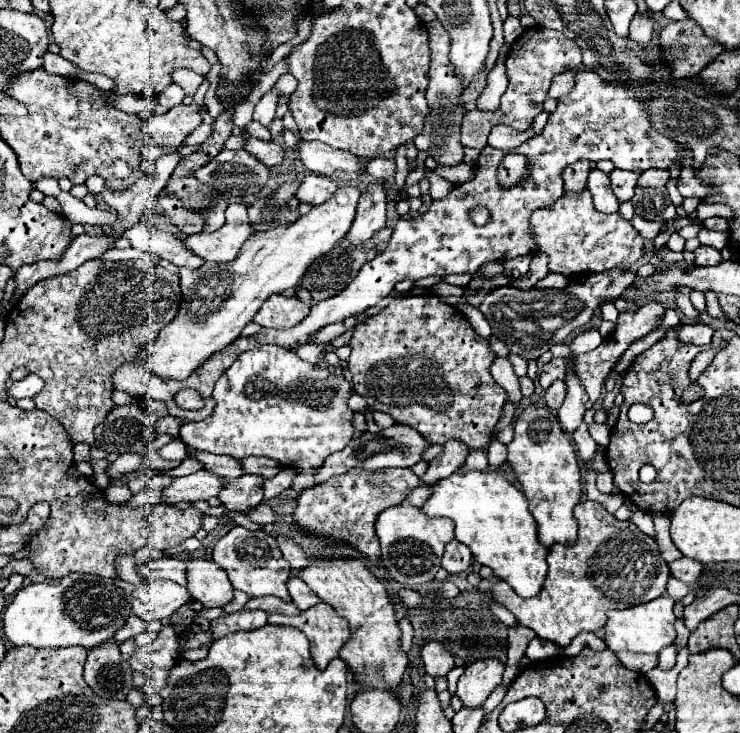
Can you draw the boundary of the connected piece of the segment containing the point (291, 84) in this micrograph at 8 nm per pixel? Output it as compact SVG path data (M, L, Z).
M282 74L274 84L274 88L280 92L280 96L290 96L296 90L296 78L290 74Z

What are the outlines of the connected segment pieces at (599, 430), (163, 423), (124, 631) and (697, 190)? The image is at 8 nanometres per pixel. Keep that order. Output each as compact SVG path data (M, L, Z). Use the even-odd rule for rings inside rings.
M594 422L592 424L589 424L588 427L589 432L596 443L606 448L610 442L610 434L612 432L608 424L598 424Z
M170 414L156 420L156 430L158 430L160 434L172 434L172 436L178 436L181 425L180 420L174 418L174 416L170 416Z
M130 616L130 618L126 620L126 624L114 634L114 640L116 640L116 642L124 642L124 640L128 640L128 638L136 638L138 634L142 634L142 632L146 630L146 626L148 626L146 620L138 618L138 616Z
M682 166L682 174L680 174L680 182L678 182L678 190L680 194L686 196L696 196L696 198L706 198L706 186L694 178L694 170L692 166Z

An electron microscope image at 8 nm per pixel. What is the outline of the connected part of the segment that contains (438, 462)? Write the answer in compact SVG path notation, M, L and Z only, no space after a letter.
M450 440L444 450L430 462L430 468L424 476L420 476L420 480L424 484L434 484L438 482L438 478L446 478L450 476L454 470L458 470L466 456L470 454L470 446L466 446L464 442L458 442L458 440Z

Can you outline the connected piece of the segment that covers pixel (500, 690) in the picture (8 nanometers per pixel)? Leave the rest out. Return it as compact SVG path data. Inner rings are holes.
M500 684L500 686L496 686L496 690L490 694L490 698L484 702L484 710L486 710L486 716L490 714L490 710L492 708L496 708L500 702L502 702L502 698L504 698L504 694L506 694L506 688Z

